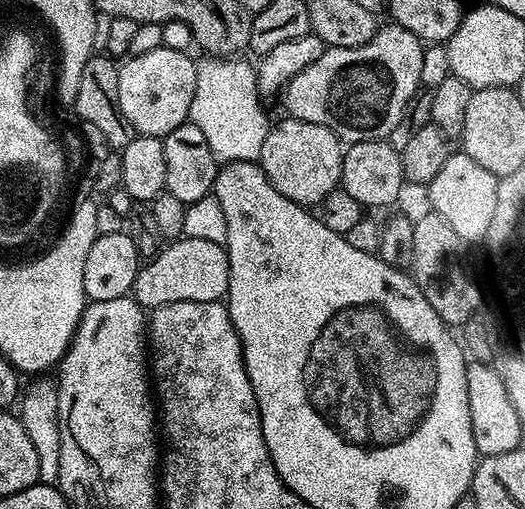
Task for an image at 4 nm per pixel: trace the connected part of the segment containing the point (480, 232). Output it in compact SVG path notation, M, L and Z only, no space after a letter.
M451 152L444 167L436 171L436 175L429 183L429 208L444 219L448 219L452 231L460 235L462 242L481 242L492 223L492 211L496 211L498 183L499 178L494 177L492 171L484 171L484 167L480 167L480 163L476 163L476 159L472 159L467 153Z

